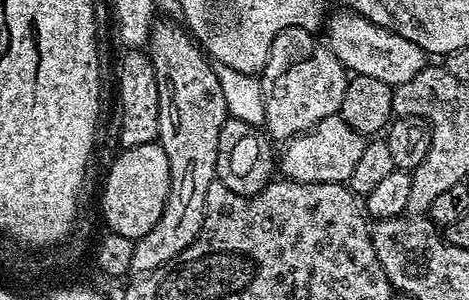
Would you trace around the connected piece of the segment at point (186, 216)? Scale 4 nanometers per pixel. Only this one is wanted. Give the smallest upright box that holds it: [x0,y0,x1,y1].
[131,18,229,274]

